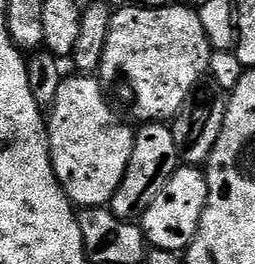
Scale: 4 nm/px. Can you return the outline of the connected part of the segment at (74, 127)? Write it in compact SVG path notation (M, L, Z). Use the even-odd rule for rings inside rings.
M73 75L63 79L48 112L50 157L56 178L71 204L79 209L101 208L109 205L120 178L124 178L124 170L128 170L135 129L118 124L93 75Z

